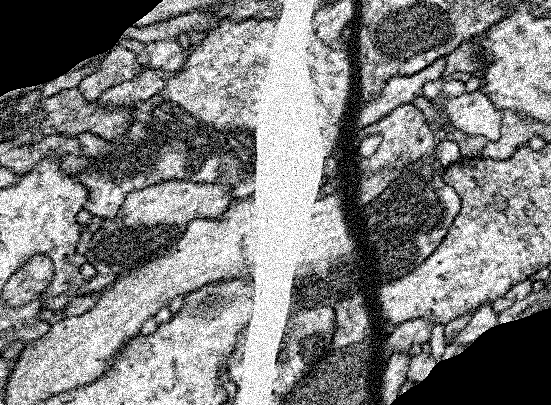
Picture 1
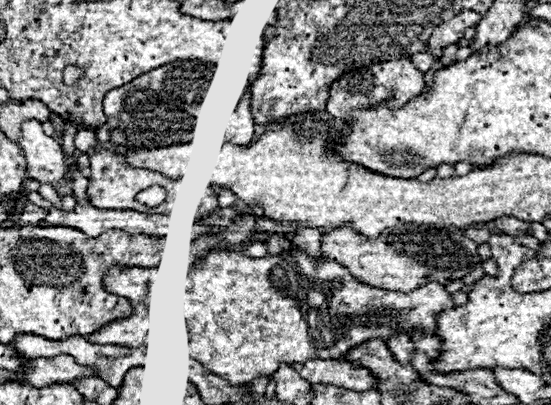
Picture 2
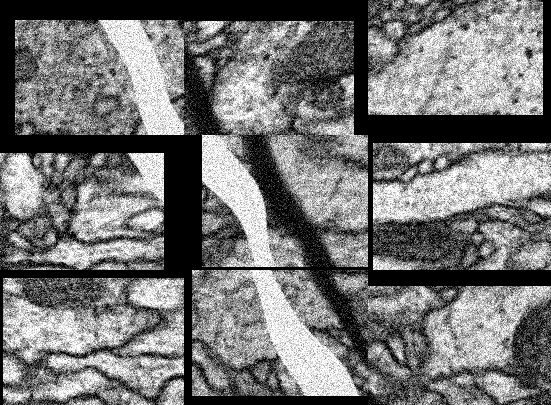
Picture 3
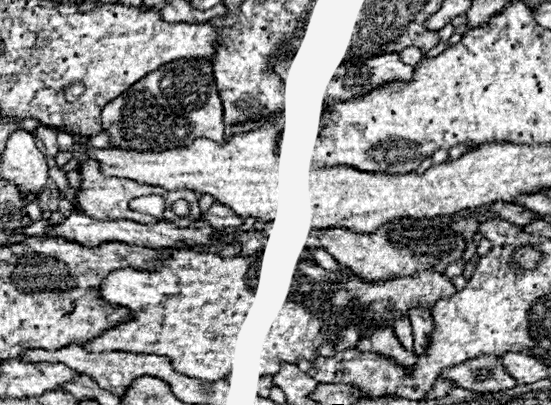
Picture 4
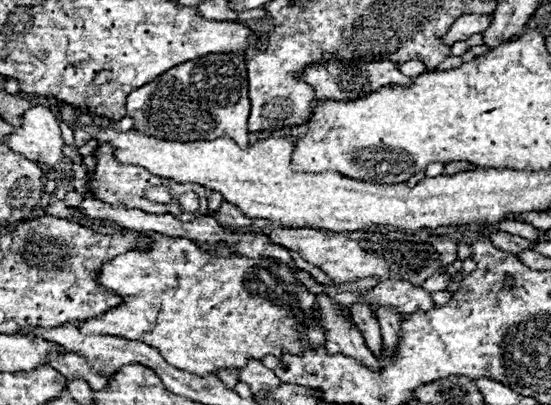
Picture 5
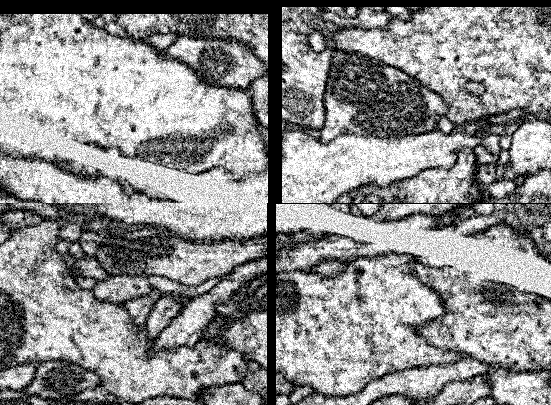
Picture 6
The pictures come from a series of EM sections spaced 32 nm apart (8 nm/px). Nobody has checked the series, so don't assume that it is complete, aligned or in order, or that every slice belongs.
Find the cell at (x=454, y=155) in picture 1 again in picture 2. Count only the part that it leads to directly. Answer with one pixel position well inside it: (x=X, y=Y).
(x=86, y=140)

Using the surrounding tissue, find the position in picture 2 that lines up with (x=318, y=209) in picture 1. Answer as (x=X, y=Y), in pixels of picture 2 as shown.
(x=303, y=211)

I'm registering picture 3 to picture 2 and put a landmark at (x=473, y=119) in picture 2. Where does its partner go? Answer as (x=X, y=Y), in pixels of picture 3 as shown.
(x=445, y=83)

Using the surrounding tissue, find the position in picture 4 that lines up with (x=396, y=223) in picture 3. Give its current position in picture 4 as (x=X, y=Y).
(x=413, y=216)

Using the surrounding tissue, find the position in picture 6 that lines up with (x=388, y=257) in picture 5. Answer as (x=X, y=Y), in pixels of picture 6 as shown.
(x=142, y=256)

